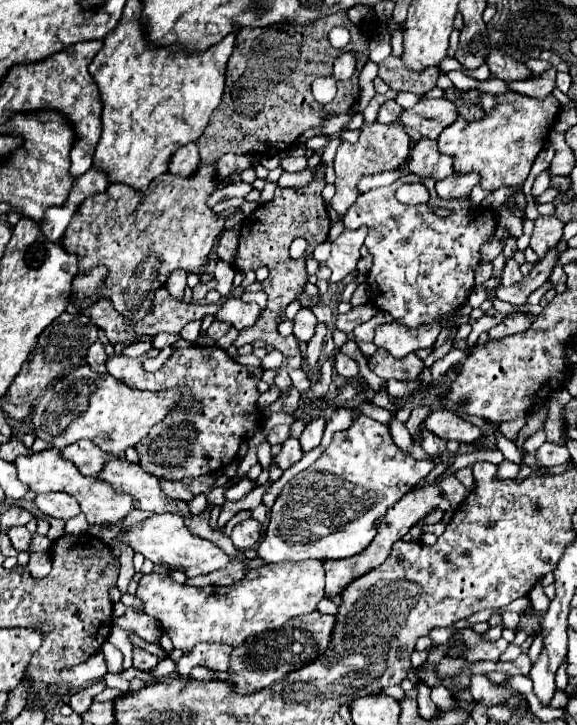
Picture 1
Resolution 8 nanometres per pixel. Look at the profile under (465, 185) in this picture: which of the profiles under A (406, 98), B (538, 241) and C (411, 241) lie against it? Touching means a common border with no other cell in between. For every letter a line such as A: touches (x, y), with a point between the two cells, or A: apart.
A: apart
B: apart
C: touches (443, 197)

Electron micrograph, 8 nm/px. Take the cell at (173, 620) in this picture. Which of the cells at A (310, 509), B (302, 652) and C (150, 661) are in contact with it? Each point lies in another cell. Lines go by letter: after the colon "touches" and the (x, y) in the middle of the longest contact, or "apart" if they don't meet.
A: touches (297, 561)
B: touches (276, 628)
C: apart

